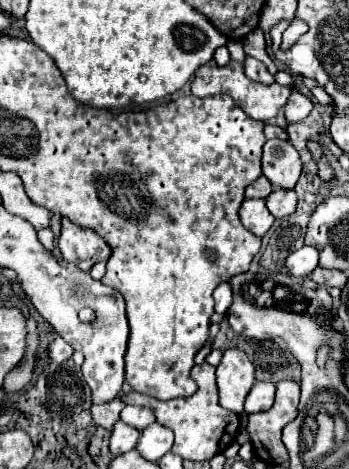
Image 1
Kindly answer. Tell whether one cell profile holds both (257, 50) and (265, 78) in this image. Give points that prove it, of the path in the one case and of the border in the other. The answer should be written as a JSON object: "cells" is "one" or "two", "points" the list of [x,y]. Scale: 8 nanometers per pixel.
{"cells":"two","points":[[247,56],[252,56],[252,58],[263,62],[268,72],[275,75]]}

